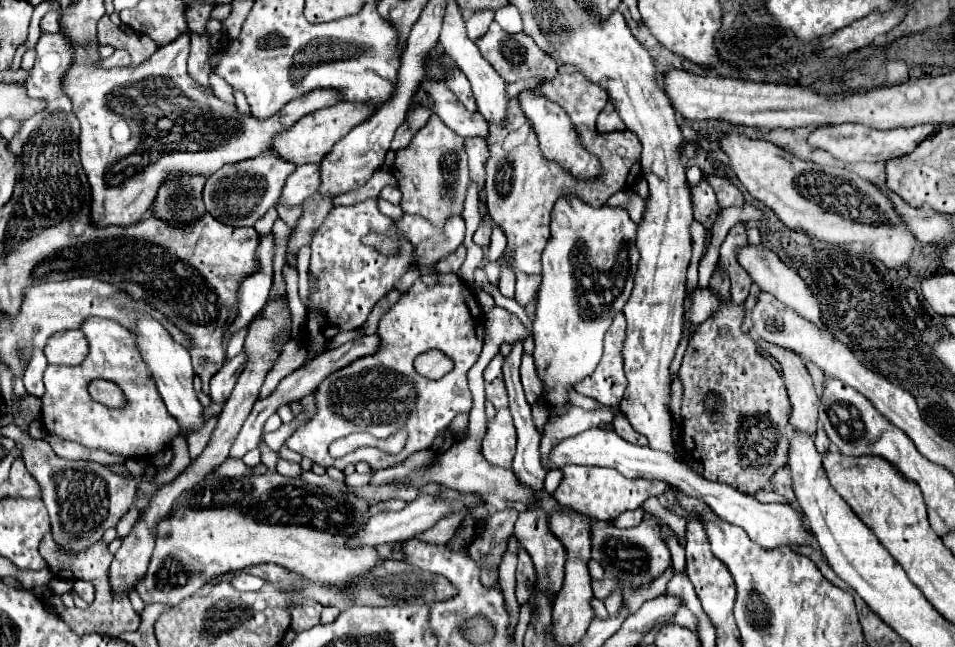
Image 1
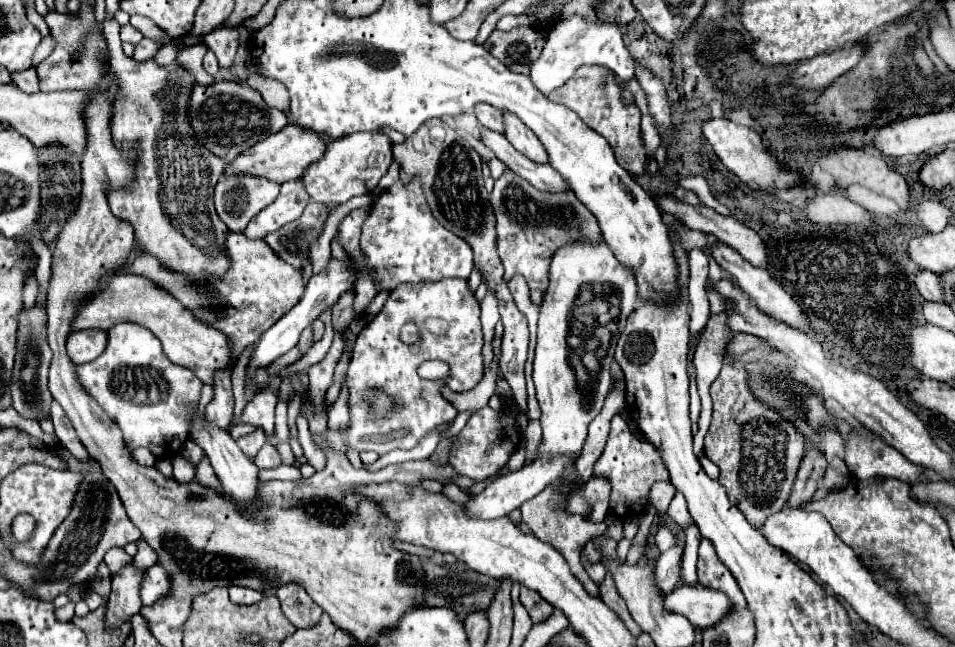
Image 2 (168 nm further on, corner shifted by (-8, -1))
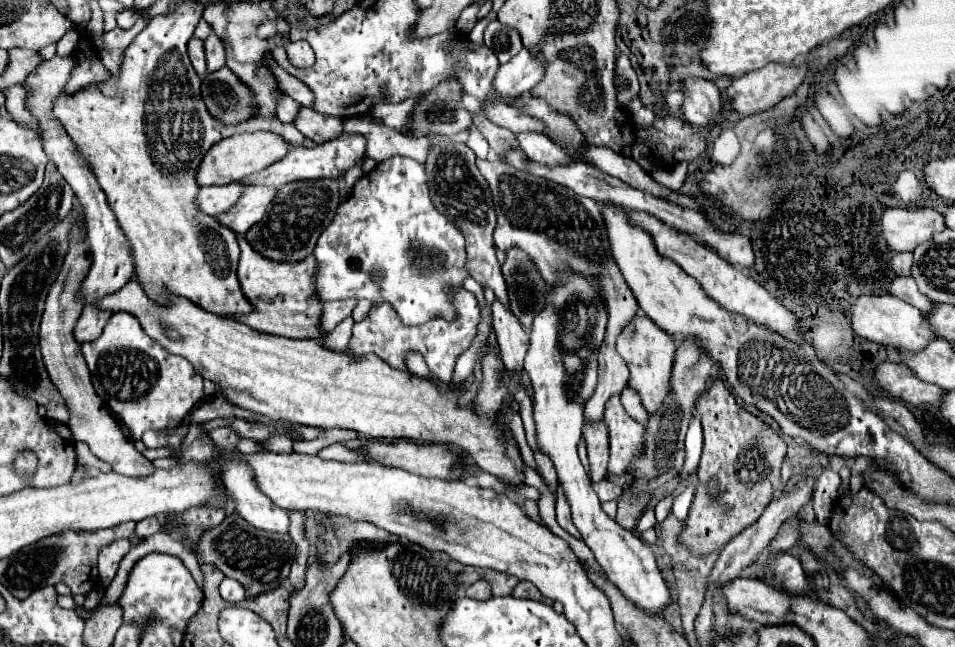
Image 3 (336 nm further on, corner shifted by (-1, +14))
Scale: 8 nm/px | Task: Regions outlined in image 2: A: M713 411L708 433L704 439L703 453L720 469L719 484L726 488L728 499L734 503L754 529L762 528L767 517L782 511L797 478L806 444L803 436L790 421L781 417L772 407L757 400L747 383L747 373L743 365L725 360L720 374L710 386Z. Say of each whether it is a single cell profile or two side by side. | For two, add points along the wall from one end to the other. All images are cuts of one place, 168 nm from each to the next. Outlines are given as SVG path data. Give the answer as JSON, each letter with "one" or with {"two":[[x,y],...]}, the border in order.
{"A":"one"}

